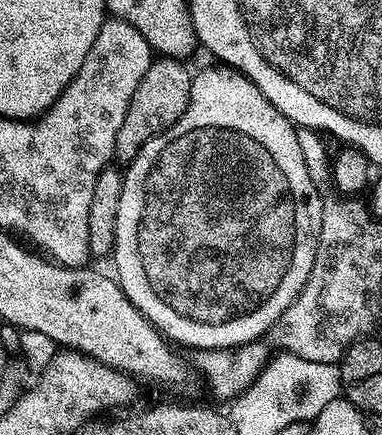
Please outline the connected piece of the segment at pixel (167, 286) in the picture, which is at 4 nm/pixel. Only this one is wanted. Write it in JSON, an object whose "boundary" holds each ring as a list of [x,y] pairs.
{"boundary":[[[229,67],[202,69],[193,74],[190,83],[190,102],[178,122],[168,131],[153,137],[125,166],[120,191],[120,211],[116,215],[116,243],[112,254],[113,272],[124,295],[171,342],[187,345],[193,351],[204,349],[233,349],[265,338],[280,319],[283,311],[300,295],[320,239],[322,222],[322,193],[314,186],[304,167],[304,154],[300,152],[298,129],[289,121],[250,80]]]}

